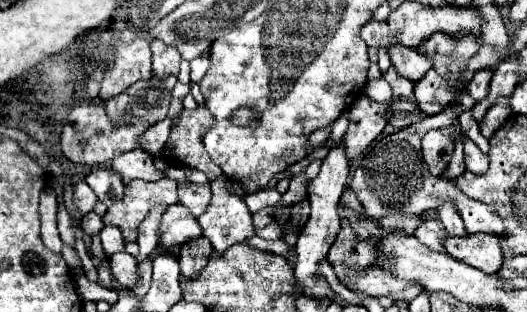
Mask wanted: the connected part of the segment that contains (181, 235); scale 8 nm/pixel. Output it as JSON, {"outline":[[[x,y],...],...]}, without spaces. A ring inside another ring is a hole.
{"outline":[[[182,204],[170,206],[166,214],[162,216],[162,226],[160,226],[160,248],[162,250],[178,254],[180,244],[192,238],[200,238],[200,236],[202,232],[200,232],[198,220]]]}

